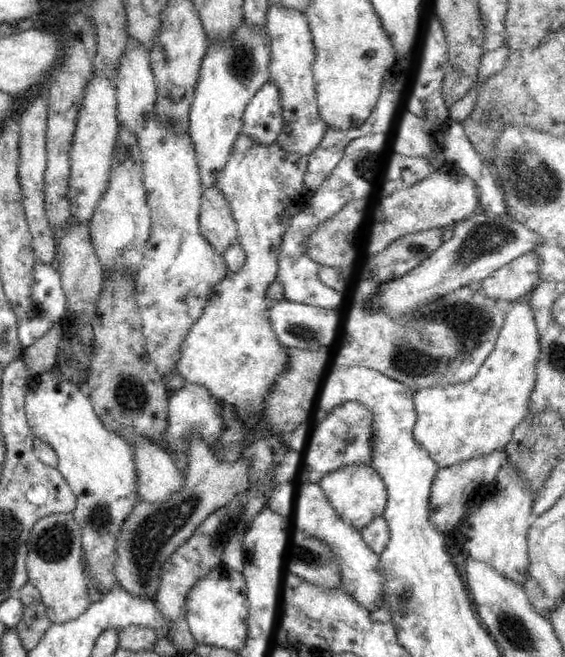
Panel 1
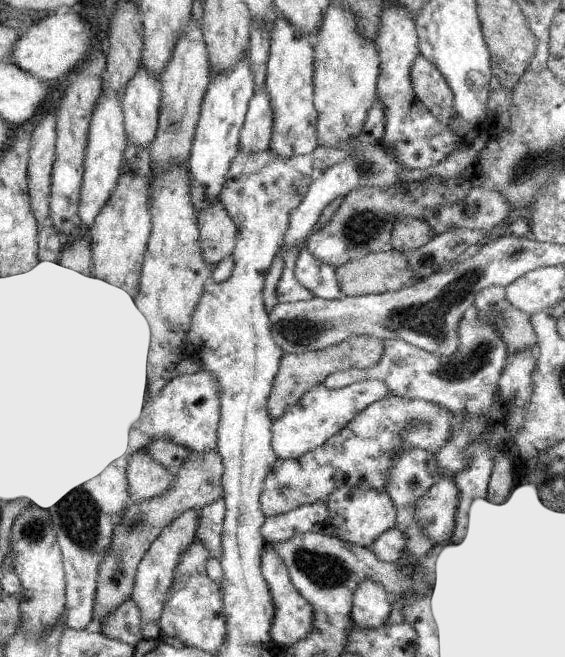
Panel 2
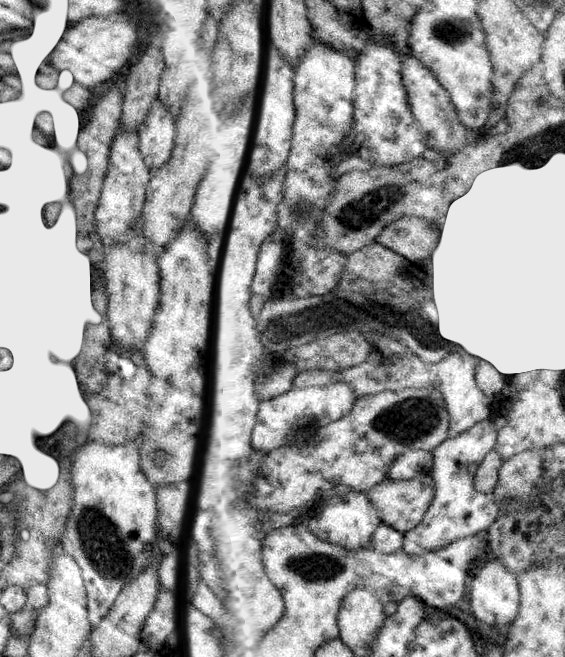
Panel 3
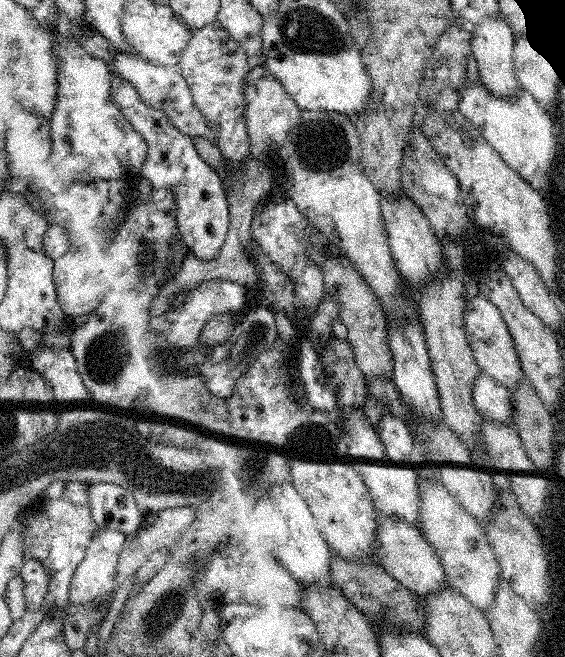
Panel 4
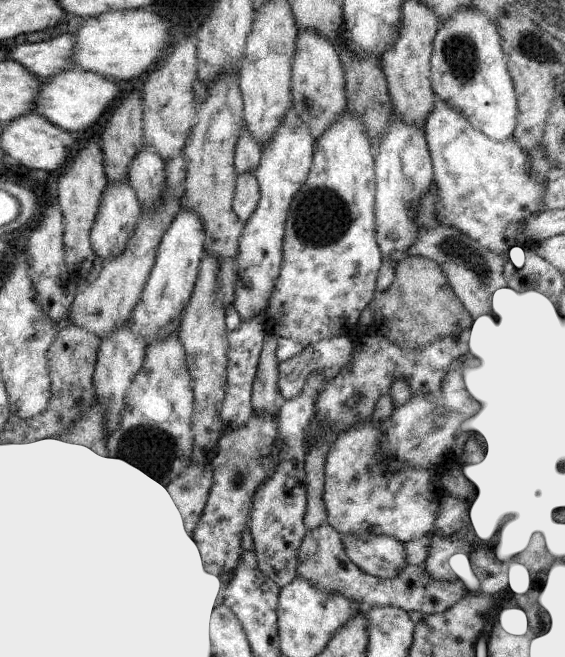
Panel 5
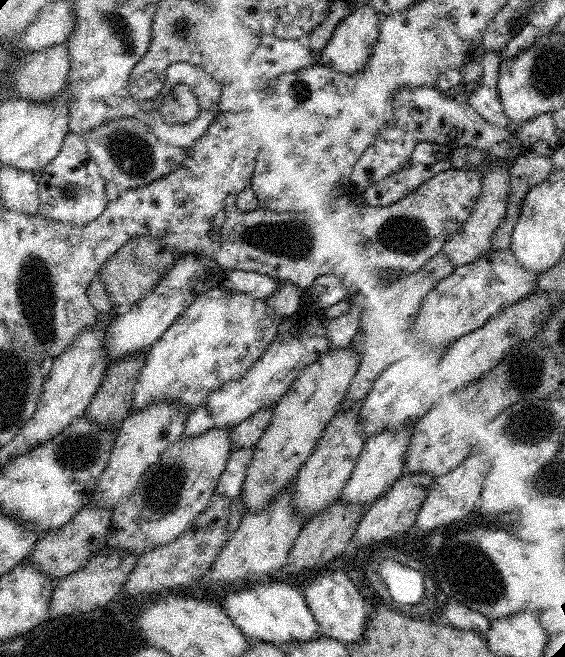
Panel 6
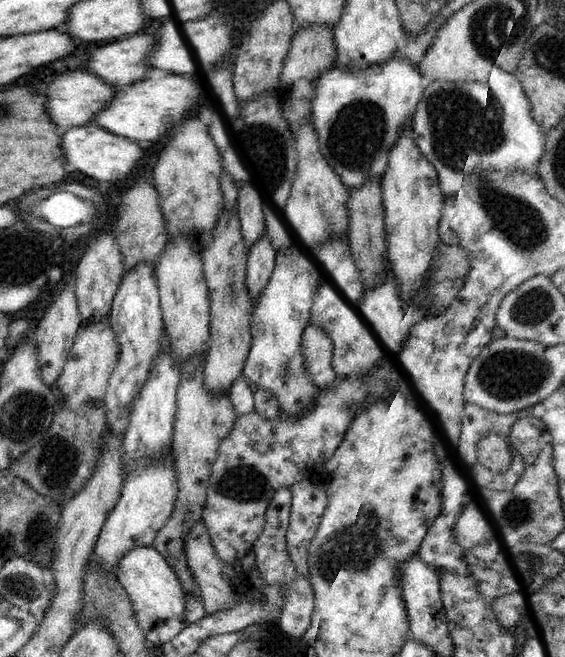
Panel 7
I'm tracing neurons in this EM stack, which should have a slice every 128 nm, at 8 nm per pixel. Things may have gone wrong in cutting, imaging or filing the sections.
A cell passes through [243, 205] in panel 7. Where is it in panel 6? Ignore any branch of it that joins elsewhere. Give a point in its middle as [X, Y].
[230, 483]

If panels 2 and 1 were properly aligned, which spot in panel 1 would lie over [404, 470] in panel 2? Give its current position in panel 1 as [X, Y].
[399, 462]

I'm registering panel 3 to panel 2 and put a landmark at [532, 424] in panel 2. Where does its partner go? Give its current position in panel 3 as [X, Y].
[524, 418]

